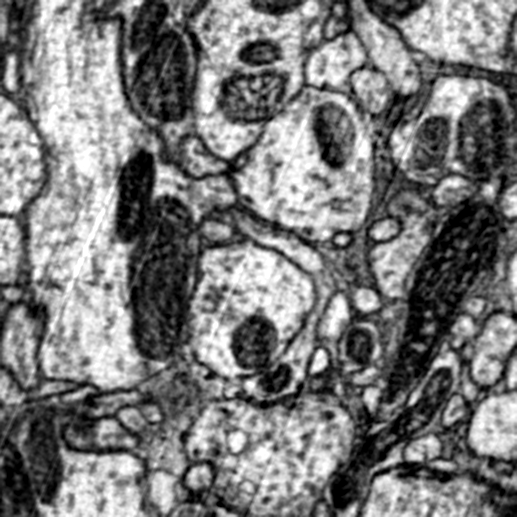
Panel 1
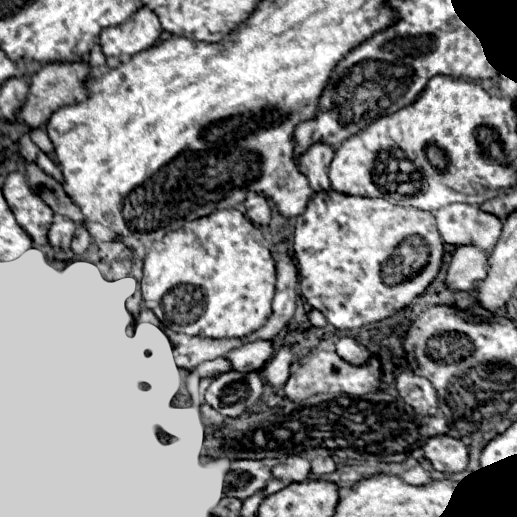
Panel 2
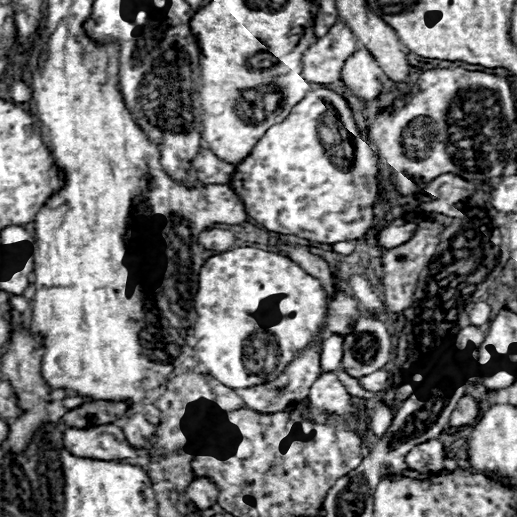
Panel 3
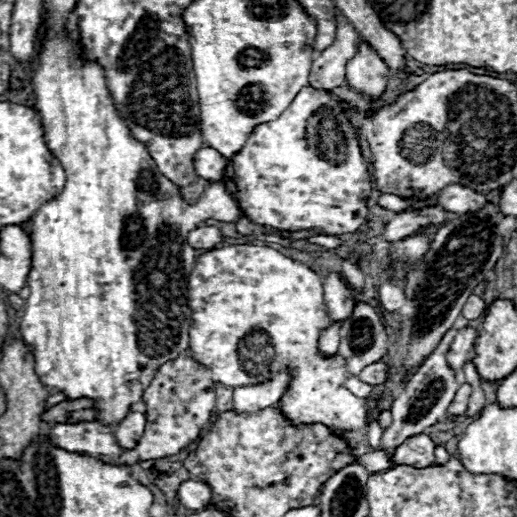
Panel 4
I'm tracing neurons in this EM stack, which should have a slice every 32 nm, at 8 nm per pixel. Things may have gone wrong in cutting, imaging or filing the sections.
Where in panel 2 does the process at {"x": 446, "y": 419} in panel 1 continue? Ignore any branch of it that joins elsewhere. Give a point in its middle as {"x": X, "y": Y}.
{"x": 229, "y": 510}

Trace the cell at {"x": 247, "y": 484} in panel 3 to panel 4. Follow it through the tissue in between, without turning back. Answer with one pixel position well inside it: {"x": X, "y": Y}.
{"x": 259, "y": 466}

